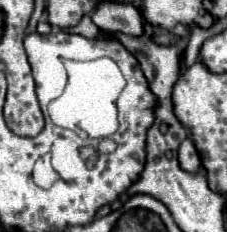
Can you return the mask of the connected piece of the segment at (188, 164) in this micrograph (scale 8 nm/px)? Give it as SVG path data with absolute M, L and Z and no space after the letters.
M189 138L185 142L181 142L181 146L177 150L177 158L179 158L181 170L185 170L185 172L197 172L201 168L199 154L197 154L197 150Z

